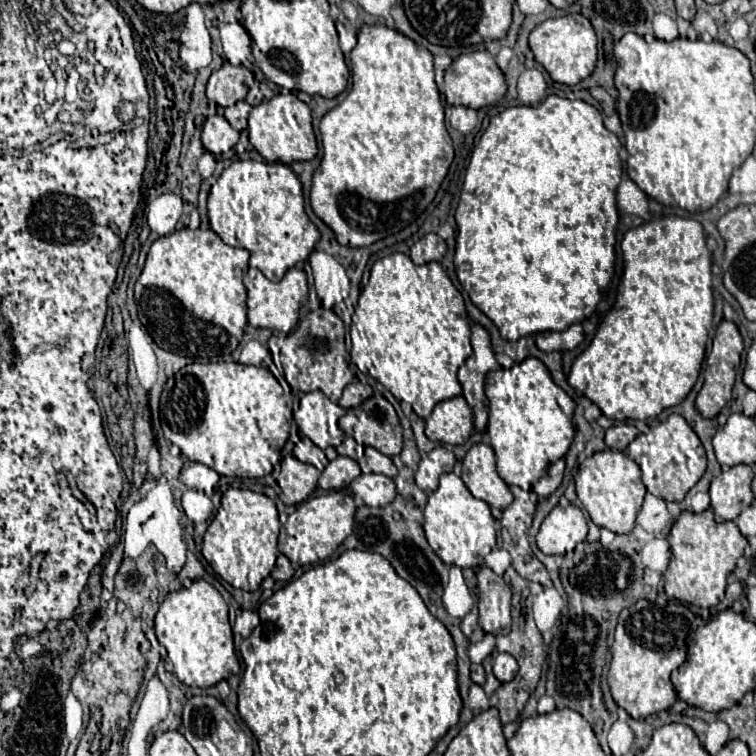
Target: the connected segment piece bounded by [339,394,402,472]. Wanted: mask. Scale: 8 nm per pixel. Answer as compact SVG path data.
M374 394L368 400L364 400L358 408L348 409L346 414L339 420L339 427L346 436L351 436L357 443L356 456L361 472L364 450L368 446L376 448L378 452L386 454L388 458L400 454L400 450L402 450L402 426L400 426L400 420L396 416L394 406L388 400L384 400L382 396Z

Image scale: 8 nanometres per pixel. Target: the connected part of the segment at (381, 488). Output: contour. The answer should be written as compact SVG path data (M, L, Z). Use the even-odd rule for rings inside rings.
M360 474L352 480L352 494L366 506L388 506L396 496L396 486L384 474Z

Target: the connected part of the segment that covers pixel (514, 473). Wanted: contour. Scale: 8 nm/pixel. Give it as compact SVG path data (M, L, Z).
M526 358L512 368L500 368L486 378L486 396L490 400L490 420L486 426L490 446L496 454L500 478L522 490L532 486L546 474L548 466L560 460L574 440L574 400L554 384L550 370L538 358Z

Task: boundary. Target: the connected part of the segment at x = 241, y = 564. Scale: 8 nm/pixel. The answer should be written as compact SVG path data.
M230 488L222 494L222 506L204 534L202 554L214 572L220 574L228 584L252 592L274 568L278 556L278 532L278 510L266 494L258 494L246 488Z

